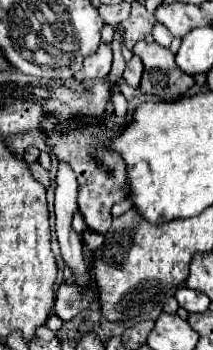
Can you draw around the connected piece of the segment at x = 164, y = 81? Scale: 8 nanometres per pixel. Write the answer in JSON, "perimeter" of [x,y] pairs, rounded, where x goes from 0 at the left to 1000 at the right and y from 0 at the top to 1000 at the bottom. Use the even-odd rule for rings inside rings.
{"perimeter":[[[653,117],[624,134],[624,151],[653,157],[681,186],[671,226],[653,243],[662,266],[728,271],[765,289],[831,289],[878,271],[878,260],[915,243],[915,220],[859,209],[831,191],[822,157],[793,140],[737,123]]]}

